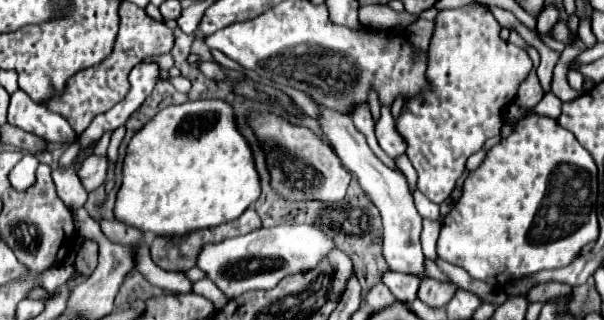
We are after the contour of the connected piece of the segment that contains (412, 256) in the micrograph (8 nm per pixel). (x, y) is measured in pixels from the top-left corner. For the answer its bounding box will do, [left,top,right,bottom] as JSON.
[316,104,424,278]

